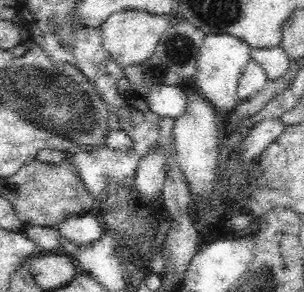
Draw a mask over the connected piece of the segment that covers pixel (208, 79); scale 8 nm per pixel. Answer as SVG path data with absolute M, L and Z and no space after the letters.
M212 34L205 36L197 60L197 75L192 80L198 90L217 108L218 114L234 110L240 104L237 88L240 77L251 59L251 46L237 36Z

